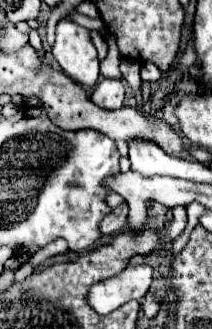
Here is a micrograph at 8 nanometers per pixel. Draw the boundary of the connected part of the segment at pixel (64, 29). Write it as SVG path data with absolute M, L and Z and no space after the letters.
M61 20L57 24L57 38L51 48L61 70L81 86L95 86L99 80L97 50L89 38L89 30Z

